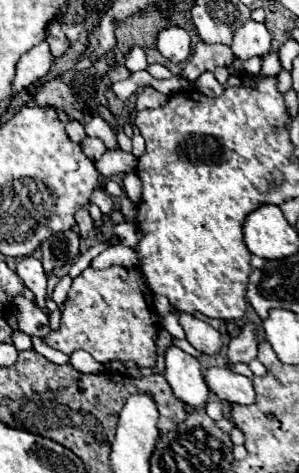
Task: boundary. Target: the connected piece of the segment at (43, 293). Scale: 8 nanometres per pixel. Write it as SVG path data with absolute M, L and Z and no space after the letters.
M33 256L21 258L17 262L17 274L25 282L25 286L35 294L35 298L41 300L41 308L43 308L45 298L47 298L47 274L43 270L41 260L37 260Z

